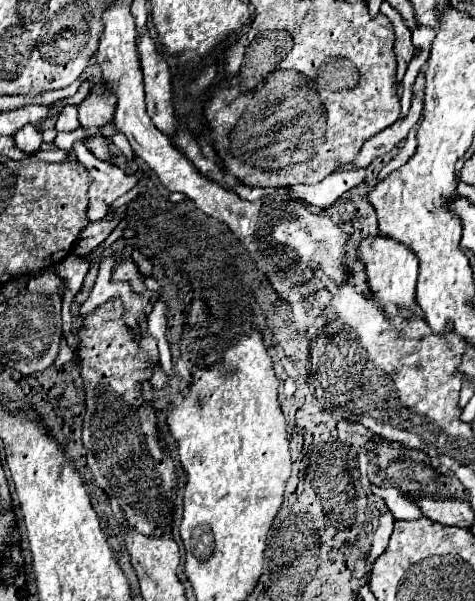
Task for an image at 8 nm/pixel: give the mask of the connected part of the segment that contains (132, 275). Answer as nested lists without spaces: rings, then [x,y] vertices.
[[[121,260],[115,268],[113,268],[113,276],[111,280],[125,280],[131,284],[131,288],[135,292],[143,292],[145,286],[143,286],[143,278],[137,270],[137,264],[133,260]]]

